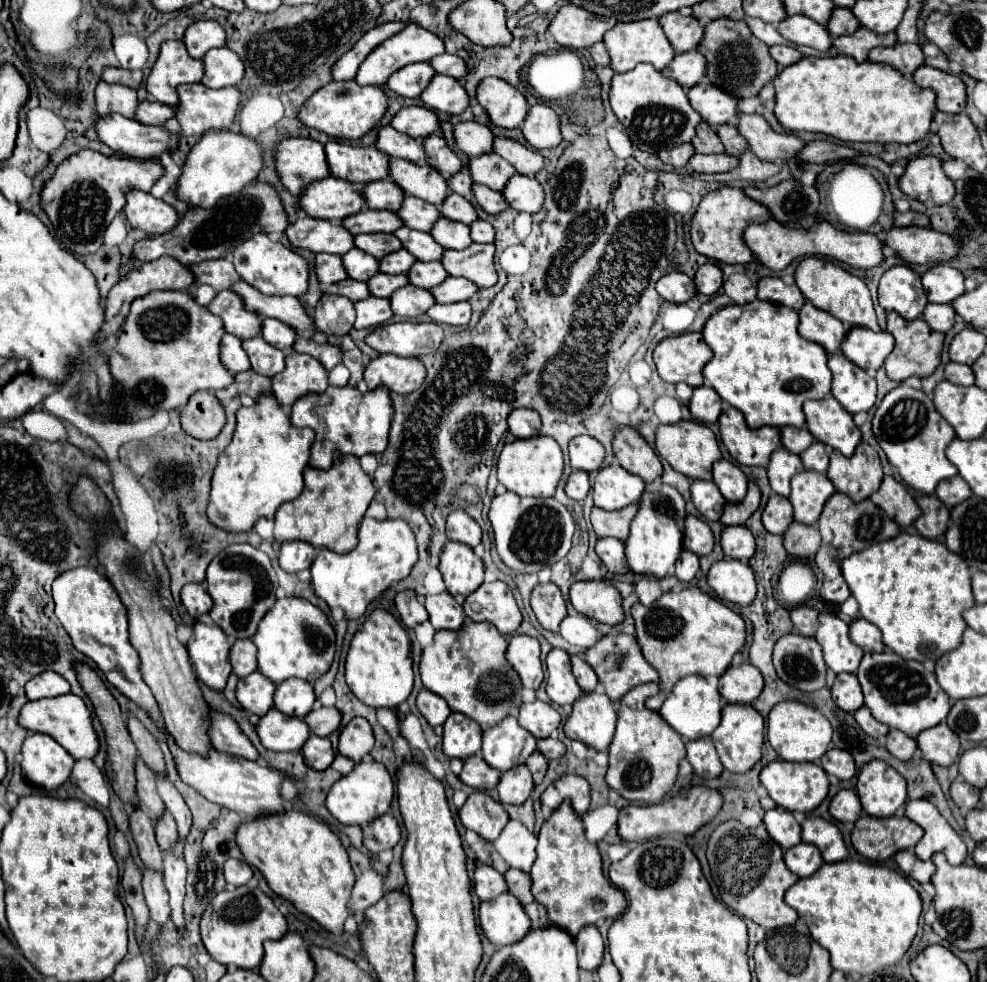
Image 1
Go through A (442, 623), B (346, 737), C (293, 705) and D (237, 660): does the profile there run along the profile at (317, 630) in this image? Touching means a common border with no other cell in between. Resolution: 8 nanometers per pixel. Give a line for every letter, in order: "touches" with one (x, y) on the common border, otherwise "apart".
A: apart
B: apart
C: touches (295, 677)
D: touches (256, 653)

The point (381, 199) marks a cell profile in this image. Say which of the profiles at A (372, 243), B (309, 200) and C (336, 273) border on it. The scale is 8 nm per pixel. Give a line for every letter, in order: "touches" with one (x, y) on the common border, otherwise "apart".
A: apart
B: touches (364, 197)
C: apart

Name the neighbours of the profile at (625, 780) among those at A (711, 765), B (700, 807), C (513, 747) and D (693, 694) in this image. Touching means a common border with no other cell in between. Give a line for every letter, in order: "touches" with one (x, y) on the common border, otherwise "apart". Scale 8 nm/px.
A: touches (685, 749)
B: touches (648, 803)
C: apart
D: touches (671, 726)

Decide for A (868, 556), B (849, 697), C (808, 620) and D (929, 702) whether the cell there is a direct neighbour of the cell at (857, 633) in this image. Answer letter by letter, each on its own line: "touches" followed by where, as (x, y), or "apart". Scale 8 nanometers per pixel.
A: touches (877, 627)
B: apart
C: apart
D: touches (875, 652)

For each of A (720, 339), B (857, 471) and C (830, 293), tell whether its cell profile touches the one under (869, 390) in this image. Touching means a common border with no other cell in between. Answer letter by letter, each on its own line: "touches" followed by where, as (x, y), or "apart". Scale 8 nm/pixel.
A: touches (831, 374)
B: apart
C: apart

